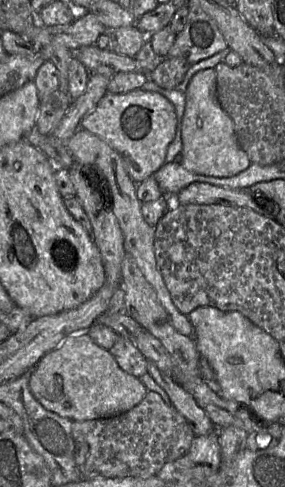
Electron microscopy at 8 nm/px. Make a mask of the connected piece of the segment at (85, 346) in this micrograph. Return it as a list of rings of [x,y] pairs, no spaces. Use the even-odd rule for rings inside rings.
[[[86,333],[68,336],[32,368],[29,388],[47,410],[71,421],[105,419],[137,406],[148,389],[140,378],[123,371],[110,350],[98,346]]]

